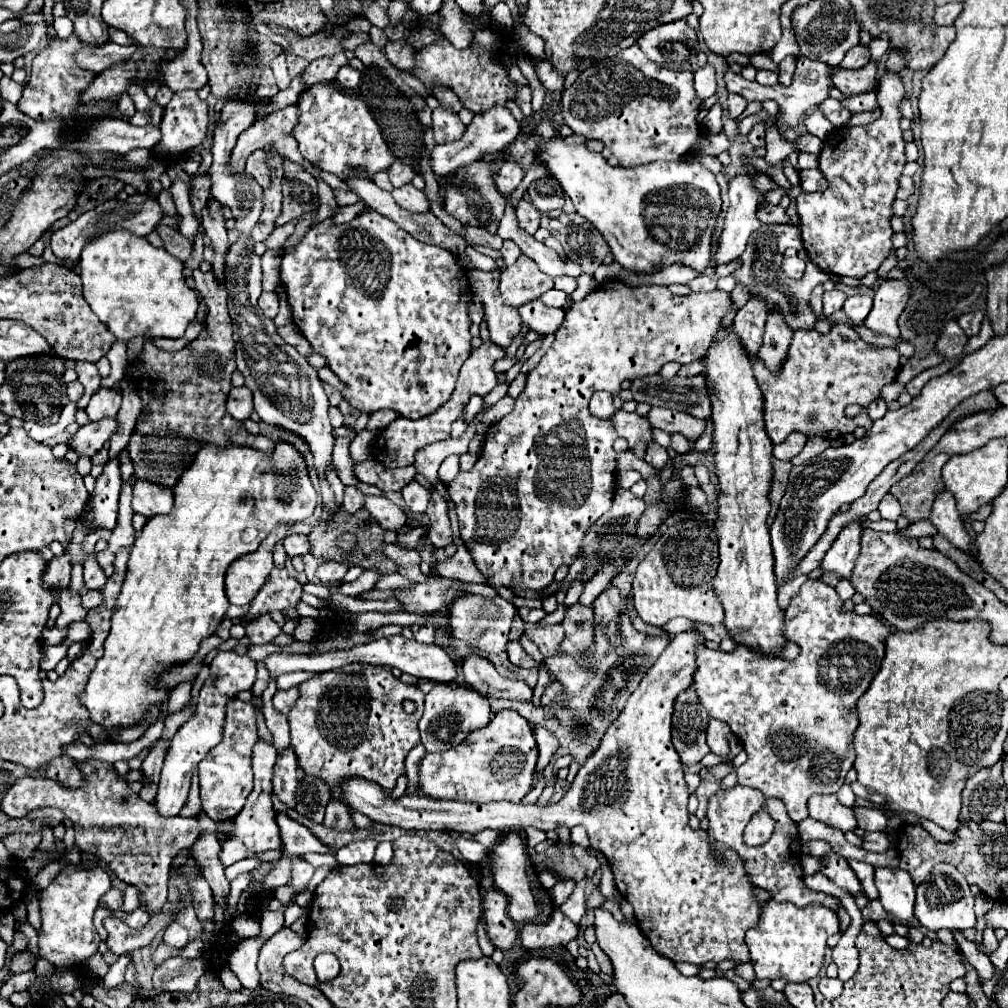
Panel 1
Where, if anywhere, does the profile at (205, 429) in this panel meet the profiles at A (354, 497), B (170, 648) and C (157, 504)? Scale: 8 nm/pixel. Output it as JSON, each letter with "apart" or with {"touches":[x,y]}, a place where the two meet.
{"A":"apart","B":{"touches":[223,447]},"C":{"touches":[142,481]}}

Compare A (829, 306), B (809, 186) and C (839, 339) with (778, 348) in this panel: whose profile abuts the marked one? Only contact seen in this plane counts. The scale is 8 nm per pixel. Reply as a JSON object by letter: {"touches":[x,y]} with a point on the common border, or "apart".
{"A":"apart","B":"apart","C":{"touches":[782,363]}}

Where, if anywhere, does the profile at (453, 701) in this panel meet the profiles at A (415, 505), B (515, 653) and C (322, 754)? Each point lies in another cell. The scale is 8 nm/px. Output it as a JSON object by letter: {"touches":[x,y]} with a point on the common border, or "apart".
{"A":"apart","B":"apart","C":{"touches":[420,719]}}

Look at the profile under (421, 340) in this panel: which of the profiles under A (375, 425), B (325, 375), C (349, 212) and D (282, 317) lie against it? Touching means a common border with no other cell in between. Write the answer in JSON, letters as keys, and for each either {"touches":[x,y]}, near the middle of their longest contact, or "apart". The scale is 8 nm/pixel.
{"A":{"touches":[387,408]},"B":{"touches":[338,378]},"C":{"touches":[348,221]},"D":{"touches":[290,307]}}

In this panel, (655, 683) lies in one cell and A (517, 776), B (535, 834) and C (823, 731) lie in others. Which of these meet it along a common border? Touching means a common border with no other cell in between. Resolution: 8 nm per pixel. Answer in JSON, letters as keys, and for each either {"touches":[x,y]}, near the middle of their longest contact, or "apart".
{"A":{"touches":[468,802]},"B":{"touches":[534,827]},"C":{"touches":[696,663]}}

